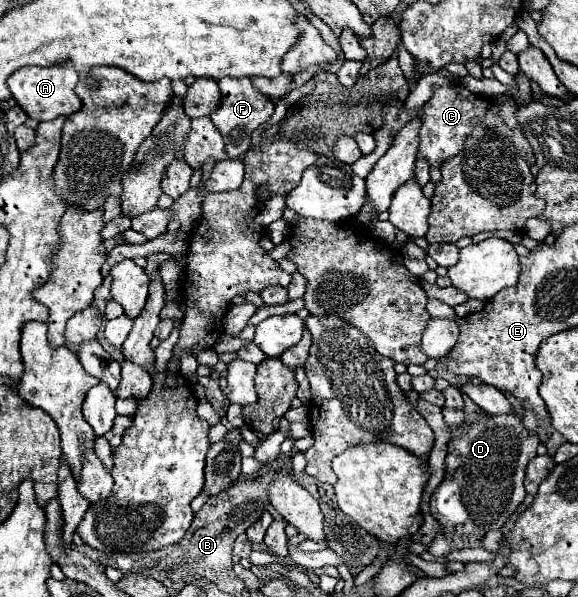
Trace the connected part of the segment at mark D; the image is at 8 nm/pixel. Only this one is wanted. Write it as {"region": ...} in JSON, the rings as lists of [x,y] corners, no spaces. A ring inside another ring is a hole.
{"region":[[[480,411],[478,415],[480,419],[474,421],[460,437],[450,439],[448,455],[446,455],[446,475],[444,475],[444,481],[432,493],[432,509],[438,513],[438,517],[434,519],[442,527],[428,547],[428,551],[436,557],[444,557],[450,551],[464,549],[464,547],[478,547],[480,537],[486,531],[500,529],[526,497],[526,491],[522,485],[524,471],[528,461],[536,457],[536,447],[540,445],[538,435],[528,431],[522,423],[522,417],[514,411],[504,415],[490,415]]]}

